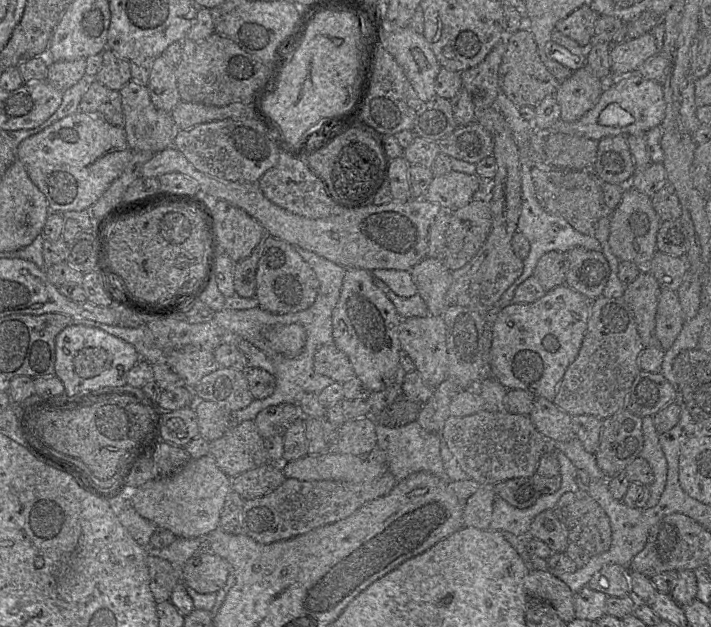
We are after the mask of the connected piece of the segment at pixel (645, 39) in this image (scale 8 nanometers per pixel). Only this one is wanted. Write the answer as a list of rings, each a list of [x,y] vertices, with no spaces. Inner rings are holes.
[[[651,32],[624,43],[612,44],[611,74],[618,78],[637,72],[644,63],[657,54],[658,48]]]

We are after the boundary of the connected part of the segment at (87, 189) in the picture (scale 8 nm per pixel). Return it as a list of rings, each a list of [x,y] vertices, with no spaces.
[[[81,111],[26,138],[15,152],[30,180],[46,197],[50,212],[88,210],[120,176],[133,154],[123,127]]]

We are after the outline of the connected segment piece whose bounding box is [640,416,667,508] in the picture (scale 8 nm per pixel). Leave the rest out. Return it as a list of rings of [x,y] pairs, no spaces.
[[[653,416],[642,418],[643,422],[643,449],[640,457],[644,458],[651,466],[654,480],[649,485],[650,497],[644,508],[655,506],[666,486],[667,460],[659,443],[659,435],[654,427]]]

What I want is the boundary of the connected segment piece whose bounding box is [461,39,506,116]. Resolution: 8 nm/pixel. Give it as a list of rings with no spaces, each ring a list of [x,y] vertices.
[[[504,39],[490,51],[480,64],[461,73],[462,88],[467,90],[472,99],[476,108],[476,116],[478,110],[485,110],[495,106],[496,98],[500,92],[499,68],[505,52],[506,42]]]

